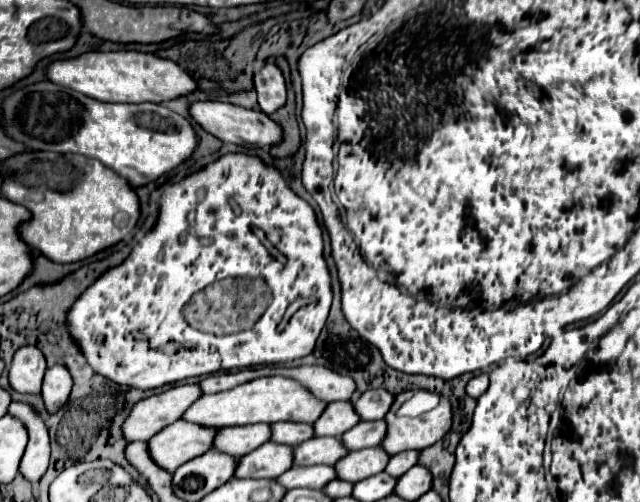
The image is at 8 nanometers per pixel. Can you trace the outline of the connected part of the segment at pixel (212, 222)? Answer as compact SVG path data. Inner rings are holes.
M226 154L204 170L178 180L160 200L162 224L134 246L128 260L110 268L72 306L68 326L78 340L86 360L104 378L140 390L174 384L192 376L218 370L246 368L256 364L284 364L314 350L332 304L332 278L324 260L322 226L312 206L296 196L280 172L248 154ZM252 276L262 278L272 290L272 308L252 330L234 336L212 336L194 330L182 310L184 304L216 278Z

